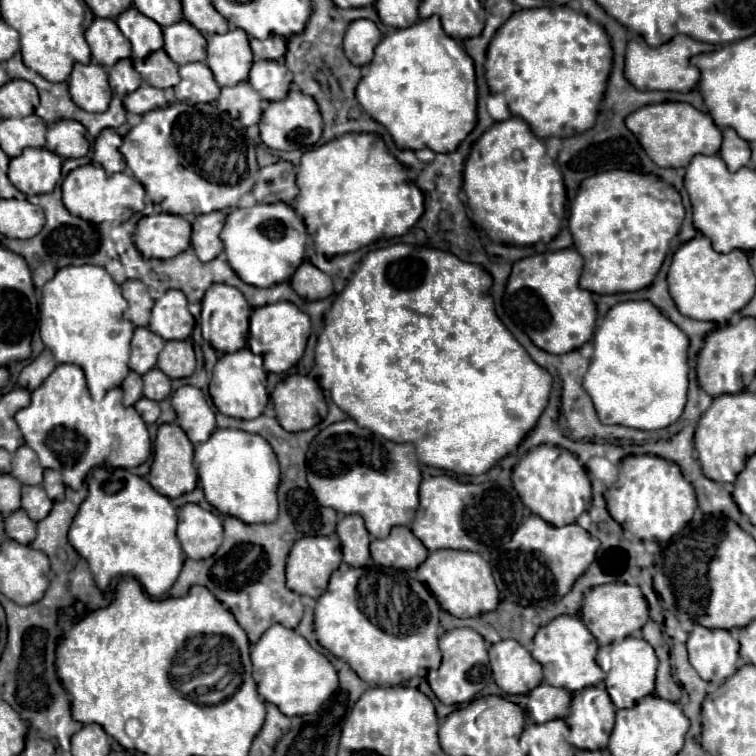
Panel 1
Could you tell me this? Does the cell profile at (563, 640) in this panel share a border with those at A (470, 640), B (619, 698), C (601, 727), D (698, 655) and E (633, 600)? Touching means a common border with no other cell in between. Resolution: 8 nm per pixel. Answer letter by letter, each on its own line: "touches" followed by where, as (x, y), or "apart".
A: apart
B: touches (599, 665)
C: touches (587, 686)
D: apart
E: touches (588, 629)

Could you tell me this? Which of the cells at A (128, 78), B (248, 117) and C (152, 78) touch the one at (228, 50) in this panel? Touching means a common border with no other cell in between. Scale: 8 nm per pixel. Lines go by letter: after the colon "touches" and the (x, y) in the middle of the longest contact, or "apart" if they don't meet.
A: apart
B: touches (233, 84)
C: apart

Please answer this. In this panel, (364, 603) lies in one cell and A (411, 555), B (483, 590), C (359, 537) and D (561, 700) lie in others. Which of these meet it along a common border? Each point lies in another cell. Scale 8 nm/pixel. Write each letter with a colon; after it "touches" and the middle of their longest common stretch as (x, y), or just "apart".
A: touches (392, 567)
B: touches (429, 591)
C: touches (356, 566)
D: apart

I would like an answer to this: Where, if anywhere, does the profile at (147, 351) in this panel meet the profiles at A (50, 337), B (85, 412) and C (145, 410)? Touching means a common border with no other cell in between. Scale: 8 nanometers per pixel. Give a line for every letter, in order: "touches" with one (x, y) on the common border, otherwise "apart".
A: touches (130, 350)
B: apart
C: apart

